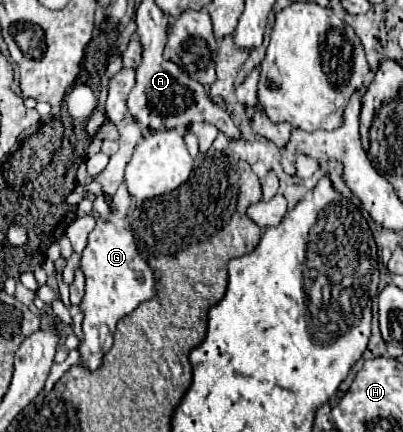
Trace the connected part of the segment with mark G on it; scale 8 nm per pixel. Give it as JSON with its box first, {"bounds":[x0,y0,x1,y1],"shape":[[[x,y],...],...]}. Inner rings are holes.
{"bounds":[79,185,157,371],"shape":[[[121,185],[113,197],[109,219],[101,219],[95,213],[95,229],[89,233],[87,247],[83,251],[81,259],[81,271],[85,275],[85,295],[81,301],[83,311],[83,339],[79,343],[81,361],[89,371],[97,371],[103,363],[105,353],[113,345],[113,331],[117,323],[133,313],[143,301],[149,301],[157,295],[155,275],[153,269],[143,261],[143,257],[137,251],[135,235],[127,223],[127,211],[133,205],[133,199],[129,197],[125,185]]]}

